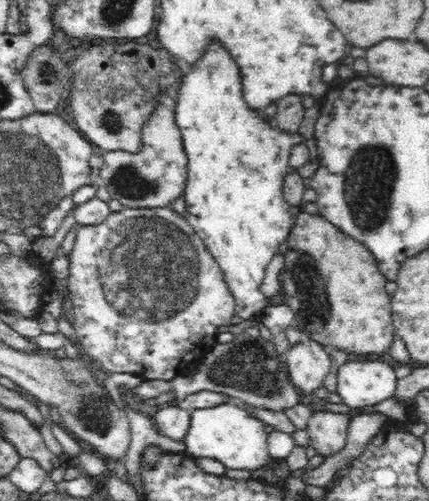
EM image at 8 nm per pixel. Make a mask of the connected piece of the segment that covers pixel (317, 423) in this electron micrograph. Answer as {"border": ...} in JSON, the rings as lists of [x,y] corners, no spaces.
{"border":[[[327,408],[315,411],[307,423],[308,446],[325,458],[338,454],[345,447],[350,420],[348,413],[333,413]]]}

